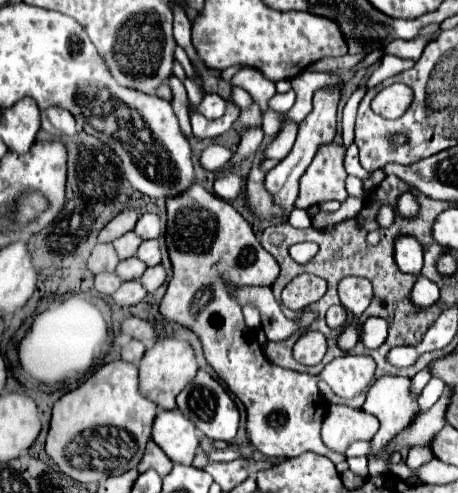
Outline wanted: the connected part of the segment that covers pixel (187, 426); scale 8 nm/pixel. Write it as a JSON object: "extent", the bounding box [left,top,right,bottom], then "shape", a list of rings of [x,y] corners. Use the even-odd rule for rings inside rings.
{"extent":[151,410,199,464],"shape":[[[161,410],[153,422],[151,438],[175,464],[191,464],[199,446],[193,422],[179,410]]]}

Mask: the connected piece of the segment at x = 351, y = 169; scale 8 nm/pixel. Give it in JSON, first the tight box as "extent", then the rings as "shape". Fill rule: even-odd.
{"extent":[345,142,369,180],"shape":[[[355,142],[347,148],[347,154],[345,154],[345,170],[347,170],[347,174],[357,176],[359,180],[369,178],[369,172],[359,164],[359,152],[357,152],[357,144]]]}

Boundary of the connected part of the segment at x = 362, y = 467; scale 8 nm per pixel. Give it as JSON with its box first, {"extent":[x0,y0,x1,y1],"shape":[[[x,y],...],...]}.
{"extent":[347,456,367,476],"shape":[[[361,456],[361,458],[347,458],[347,464],[349,464],[349,470],[357,476],[367,476],[367,458]]]}

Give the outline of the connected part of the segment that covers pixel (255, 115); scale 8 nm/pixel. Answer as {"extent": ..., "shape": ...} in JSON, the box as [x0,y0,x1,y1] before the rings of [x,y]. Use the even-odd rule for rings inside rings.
{"extent":[238,101,262,130],"shape":[[[253,101],[248,109],[241,111],[238,120],[246,130],[252,127],[261,127],[262,112],[259,105]]]}

